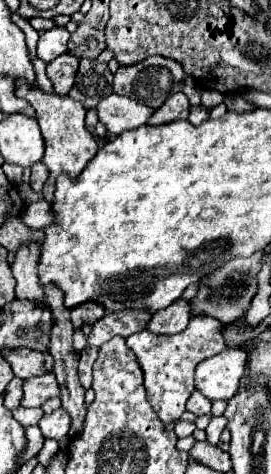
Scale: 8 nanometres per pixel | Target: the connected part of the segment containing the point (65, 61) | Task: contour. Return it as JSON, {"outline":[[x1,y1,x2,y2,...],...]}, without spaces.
{"outline":[[61,54,59,58,55,58,53,62,47,64,47,76,53,82,55,94,59,94,59,96,69,94,77,66,79,66,79,58,71,56,71,54]]}

